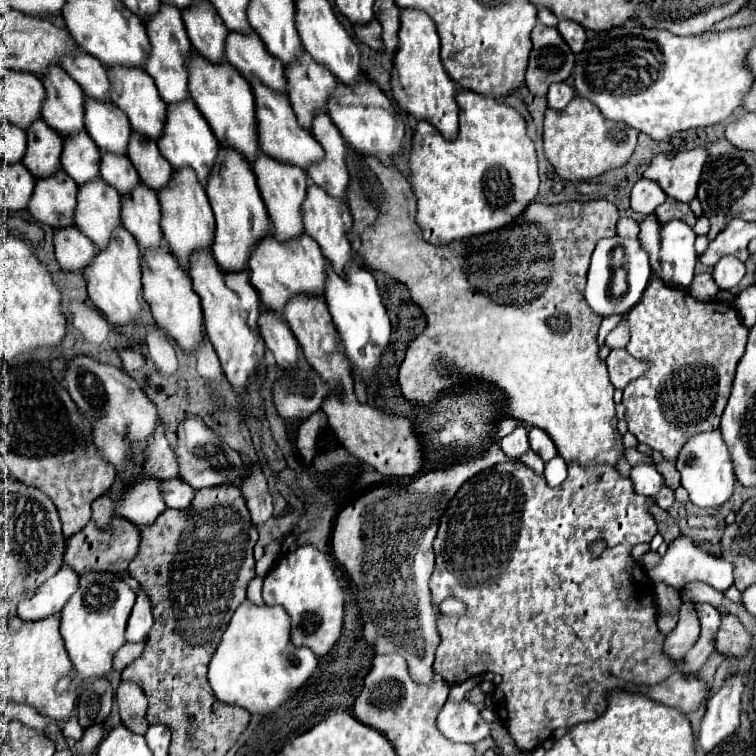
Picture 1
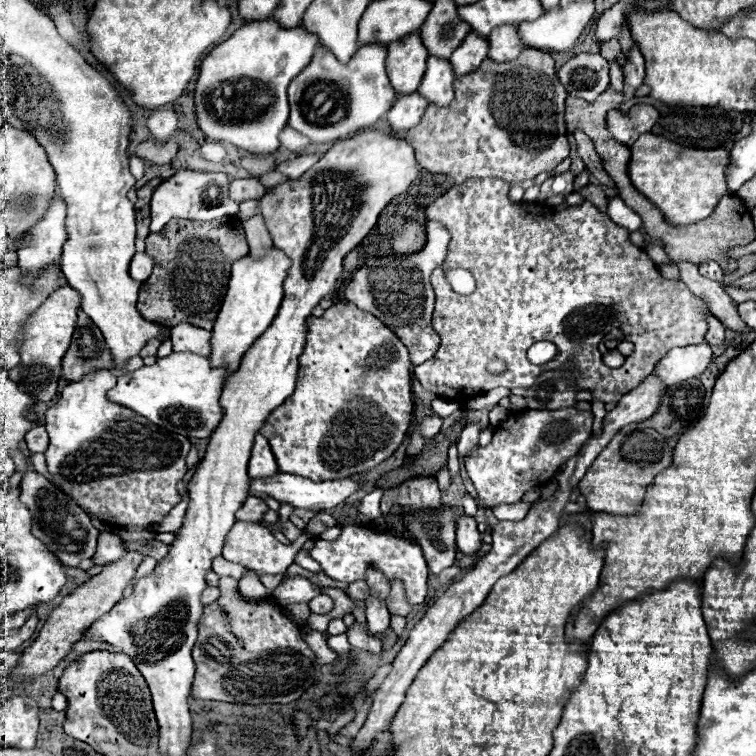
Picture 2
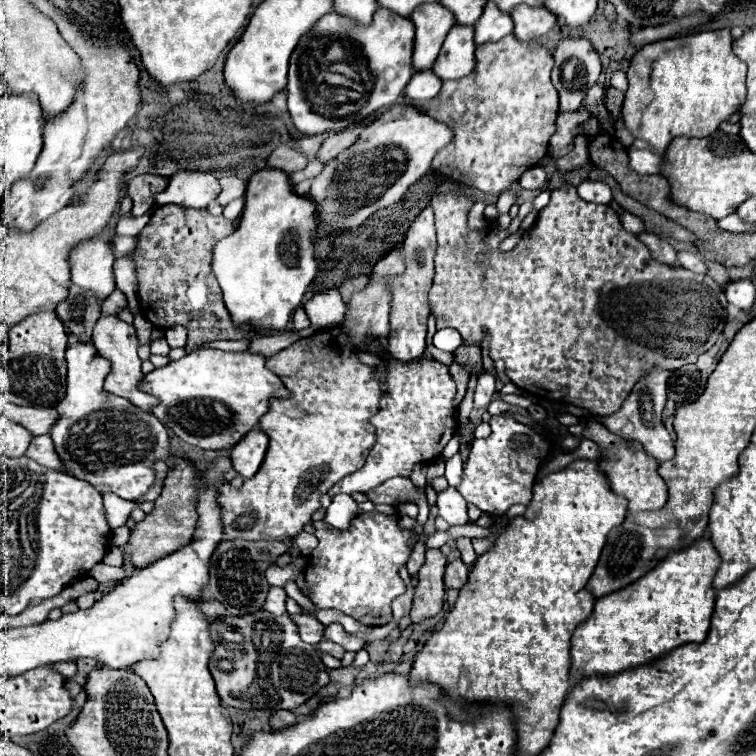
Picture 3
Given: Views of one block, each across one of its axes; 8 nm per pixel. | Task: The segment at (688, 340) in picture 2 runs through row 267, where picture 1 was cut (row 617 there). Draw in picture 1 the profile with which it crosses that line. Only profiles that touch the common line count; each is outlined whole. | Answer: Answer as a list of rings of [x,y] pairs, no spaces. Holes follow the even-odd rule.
[[[514,460],[502,462],[500,466],[484,470],[476,478],[470,478],[460,488],[456,498],[450,502],[450,506],[446,508],[446,512],[440,520],[438,536],[434,540],[436,568],[434,568],[434,574],[430,580],[432,600],[436,604],[440,604],[442,600],[452,596],[452,598],[464,602],[464,606],[466,606],[466,612],[460,618],[452,618],[452,616],[438,618],[438,632],[440,632],[442,642],[436,650],[434,672],[438,672],[448,684],[464,682],[472,674],[484,674],[484,672],[502,674],[502,684],[498,684],[494,688],[494,702],[496,702],[494,708],[520,750],[534,750],[538,746],[536,742],[548,740],[552,736],[552,732],[560,726],[572,728],[578,722],[592,722],[592,720],[600,718],[608,708],[608,696],[616,690],[642,694],[642,696],[648,696],[650,700],[678,708],[682,712],[696,710],[700,706],[700,702],[706,698],[708,688],[704,682],[696,680],[696,676],[680,674],[678,662],[674,662],[662,654],[664,636],[656,628],[656,604],[654,604],[654,590],[652,590],[654,584],[650,580],[646,580],[644,568],[630,558],[630,550],[640,542],[650,542],[652,536],[656,534],[656,530],[658,530],[658,526],[652,520],[652,516],[648,514],[648,498],[638,496],[632,488],[632,482],[628,478],[622,478],[618,474],[618,470],[610,468],[610,466],[598,466],[598,468],[586,470],[586,468],[578,466],[576,462],[572,462],[572,466],[568,468],[568,478],[556,488],[550,488],[544,478],[536,476],[528,466],[524,466],[522,462],[514,462]],[[598,538],[602,538],[608,544],[608,552],[602,554],[600,558],[594,558],[588,552],[588,544]]]

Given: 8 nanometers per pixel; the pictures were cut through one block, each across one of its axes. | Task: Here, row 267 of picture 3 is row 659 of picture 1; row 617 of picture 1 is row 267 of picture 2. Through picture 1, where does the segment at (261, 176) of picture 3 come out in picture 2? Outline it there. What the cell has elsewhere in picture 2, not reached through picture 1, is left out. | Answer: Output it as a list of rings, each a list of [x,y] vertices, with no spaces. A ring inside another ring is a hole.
[[[274,248],[268,250],[262,260],[252,260],[250,256],[244,256],[242,260],[236,260],[232,264],[228,292],[224,296],[218,318],[214,320],[214,330],[210,338],[212,366],[222,366],[228,374],[236,372],[244,352],[266,332],[266,328],[278,314],[282,302],[282,282],[286,278],[288,266],[288,258],[284,258],[284,254],[280,254],[280,250],[276,252]]]

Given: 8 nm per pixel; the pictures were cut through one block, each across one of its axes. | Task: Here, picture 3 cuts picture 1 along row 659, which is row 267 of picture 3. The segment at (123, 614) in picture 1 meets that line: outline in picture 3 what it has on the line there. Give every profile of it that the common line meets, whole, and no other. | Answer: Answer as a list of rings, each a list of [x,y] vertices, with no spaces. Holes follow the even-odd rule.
[[[106,230],[92,240],[76,244],[76,250],[70,250],[68,254],[72,282],[92,290],[100,302],[106,300],[108,294],[116,290],[114,270],[112,270],[114,260],[116,258]]]

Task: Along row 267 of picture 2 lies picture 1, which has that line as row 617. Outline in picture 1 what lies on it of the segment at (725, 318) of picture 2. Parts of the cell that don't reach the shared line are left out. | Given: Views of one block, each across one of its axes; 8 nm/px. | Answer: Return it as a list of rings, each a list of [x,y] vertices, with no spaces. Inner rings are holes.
[[[682,608],[678,614],[678,624],[676,628],[666,636],[664,640],[664,654],[672,660],[682,660],[684,654],[694,646],[694,642],[700,636],[700,622],[698,622],[698,614],[696,610],[690,608]]]

